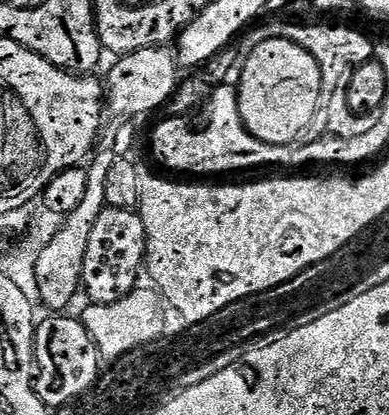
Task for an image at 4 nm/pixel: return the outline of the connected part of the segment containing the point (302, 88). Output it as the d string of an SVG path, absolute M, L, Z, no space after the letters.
M286 36L262 38L258 42L236 89L239 112L247 130L266 146L297 143L297 138L313 124L318 101L324 98L322 73L313 53Z

